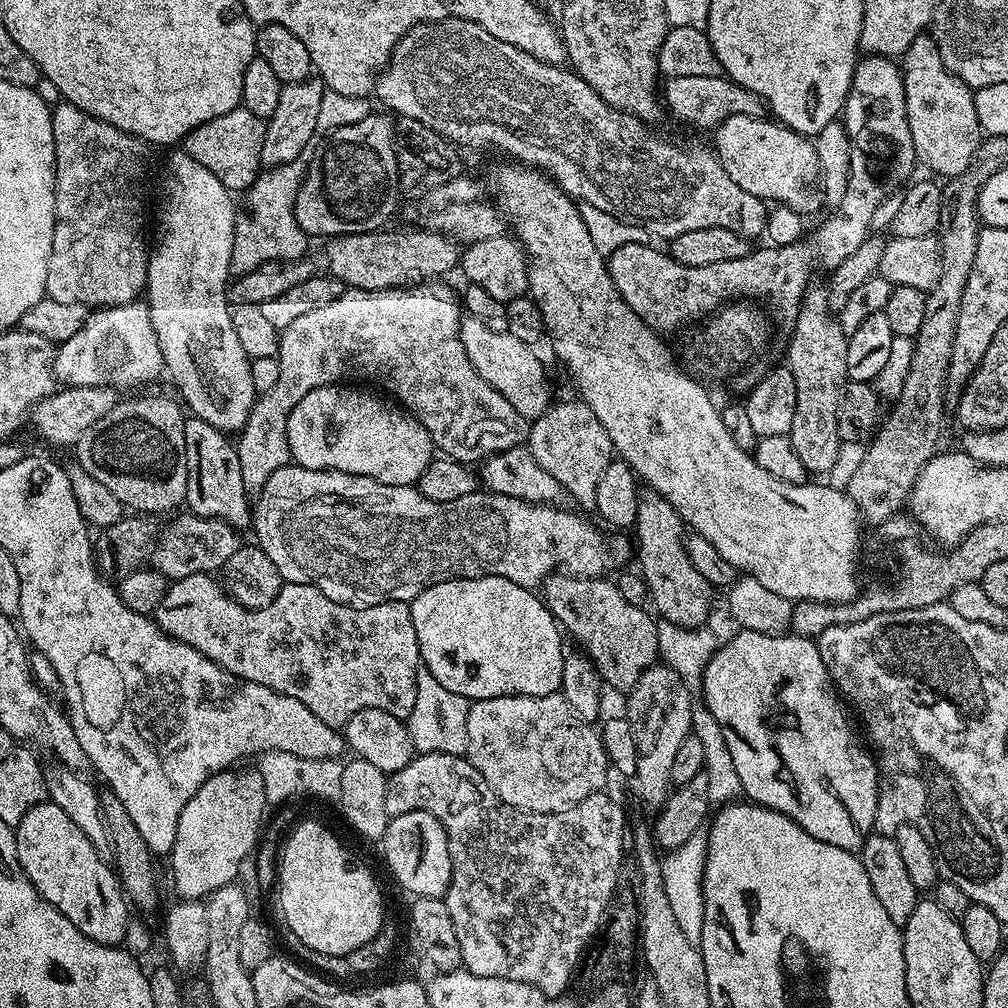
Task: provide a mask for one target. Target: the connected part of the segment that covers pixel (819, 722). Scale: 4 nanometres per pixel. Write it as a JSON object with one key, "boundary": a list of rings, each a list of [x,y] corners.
{"boundary":[[[737,631],[733,640],[719,645],[716,653],[704,671],[704,686],[702,689],[702,702],[714,714],[714,722],[722,726],[722,734],[726,738],[726,746],[734,758],[734,770],[738,770],[738,782],[741,793],[751,803],[760,804],[775,812],[786,814],[806,834],[818,838],[818,842],[830,842],[830,846],[838,846],[838,850],[859,853],[866,837],[873,835],[876,826],[876,811],[878,810],[878,790],[880,789],[880,769],[875,755],[866,747],[865,741],[856,737],[848,716],[844,713],[845,705],[841,697],[834,694],[832,679],[828,676],[826,666],[822,662],[822,654],[818,650],[815,639],[795,634],[773,634],[771,632],[745,632]]]}

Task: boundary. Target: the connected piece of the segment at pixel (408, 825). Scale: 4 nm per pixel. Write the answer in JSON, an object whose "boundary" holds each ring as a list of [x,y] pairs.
{"boundary":[[[414,810],[406,814],[391,817],[386,826],[382,841],[384,860],[392,871],[392,876],[413,897],[443,897],[452,887],[452,843],[448,840],[446,830],[434,814]]]}

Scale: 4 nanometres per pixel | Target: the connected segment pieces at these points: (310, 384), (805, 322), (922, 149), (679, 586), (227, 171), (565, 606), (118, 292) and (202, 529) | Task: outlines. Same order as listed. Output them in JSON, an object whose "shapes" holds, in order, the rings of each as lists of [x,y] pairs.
{"shapes":[[[[421,282],[402,288],[383,288],[367,292],[361,288],[348,288],[342,298],[334,298],[327,306],[299,317],[280,333],[278,354],[278,383],[271,390],[259,393],[252,403],[250,414],[235,441],[238,450],[238,462],[242,462],[242,482],[250,494],[259,494],[266,486],[270,474],[282,470],[292,460],[292,451],[288,441],[288,423],[294,406],[310,394],[310,390],[336,386],[352,368],[356,360],[356,376],[360,380],[373,380],[380,388],[389,392],[419,424],[430,434],[433,445],[449,460],[459,460],[469,466],[483,462],[490,456],[505,452],[511,448],[521,447],[527,441],[530,421],[474,366],[466,356],[466,346],[462,346],[460,322],[462,304],[458,292],[447,288],[444,282]]],[[[809,287],[804,293],[804,303],[800,305],[800,312],[796,315],[795,324],[791,325],[792,337],[788,340],[788,360],[786,366],[794,374],[794,386],[798,390],[798,398],[794,406],[794,426],[791,430],[792,445],[798,450],[798,458],[802,458],[802,466],[806,466],[809,474],[826,474],[838,462],[841,437],[835,433],[835,406],[837,399],[844,395],[846,381],[848,380],[848,367],[846,366],[846,350],[848,337],[840,329],[840,321],[830,307],[830,296],[823,287]]],[[[921,34],[904,51],[899,61],[906,94],[906,118],[910,126],[910,138],[914,138],[916,159],[937,177],[951,178],[962,174],[976,157],[982,141],[982,129],[978,122],[978,110],[973,89],[962,82],[942,62],[935,39]]],[[[651,490],[641,491],[640,505],[638,506],[638,514],[634,525],[635,532],[634,548],[638,553],[638,560],[640,556],[638,572],[643,576],[648,587],[651,607],[657,613],[660,611],[659,615],[663,619],[674,622],[678,626],[686,626],[687,628],[705,627],[709,623],[708,615],[712,612],[714,589],[710,582],[706,582],[706,578],[702,578],[702,574],[698,574],[698,570],[694,568],[694,562],[690,562],[688,551],[684,549],[686,525],[683,518],[678,514],[678,510],[674,510],[674,506],[670,506],[670,502],[666,502],[666,498],[662,498],[662,494]]],[[[241,106],[230,110],[230,114],[221,114],[219,118],[210,118],[210,122],[202,122],[202,126],[190,130],[190,134],[182,141],[182,150],[186,154],[190,154],[190,158],[194,158],[194,162],[206,166],[206,170],[210,170],[210,174],[214,174],[214,178],[218,178],[218,182],[222,182],[222,186],[226,186],[229,192],[240,194],[256,181],[262,171],[260,159],[262,158],[262,142],[265,138],[265,120],[258,118],[258,114],[250,114],[250,110]]],[[[553,574],[542,585],[542,599],[561,629],[584,644],[580,646],[600,671],[601,681],[607,687],[609,684],[621,694],[627,693],[638,682],[640,675],[657,663],[660,651],[657,621],[652,620],[653,613],[626,602],[618,584],[611,579]]],[[[60,102],[52,108],[52,125],[54,126],[54,146],[56,147],[56,221],[54,222],[54,238],[50,250],[50,262],[46,266],[47,299],[54,302],[78,302],[88,305],[89,309],[112,308],[116,304],[131,304],[136,296],[145,291],[148,283],[148,254],[150,244],[144,241],[144,196],[140,193],[140,179],[144,176],[145,141],[131,136],[126,130],[118,130],[118,126],[110,126],[110,122],[102,122],[102,118],[94,118],[94,114],[86,114],[86,110],[78,110],[78,106]]],[[[183,514],[161,531],[156,549],[152,552],[151,567],[168,579],[190,578],[190,574],[219,573],[242,546],[241,533],[218,518]]]]}

